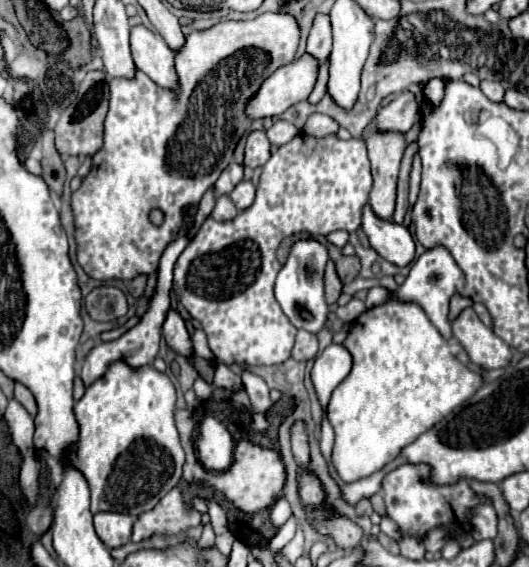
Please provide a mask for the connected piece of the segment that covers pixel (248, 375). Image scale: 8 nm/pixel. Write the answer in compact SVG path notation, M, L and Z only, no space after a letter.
M247 369L241 373L241 381L243 381L243 389L247 391L247 395L249 395L249 399L251 399L253 411L255 411L255 413L267 411L267 409L271 407L267 383L265 383L259 375L255 375L255 373L247 371Z

